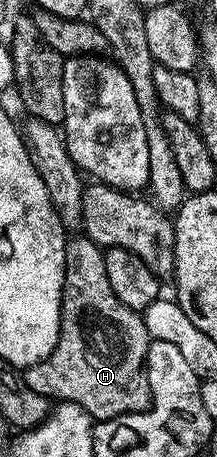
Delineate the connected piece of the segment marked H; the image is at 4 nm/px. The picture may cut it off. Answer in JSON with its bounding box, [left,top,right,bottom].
[27,237,153,421]

